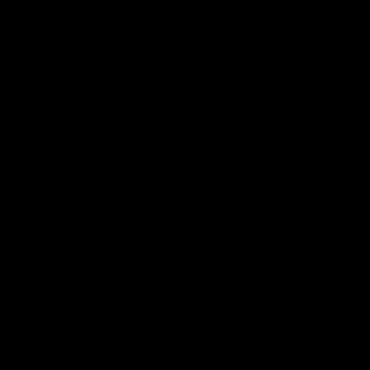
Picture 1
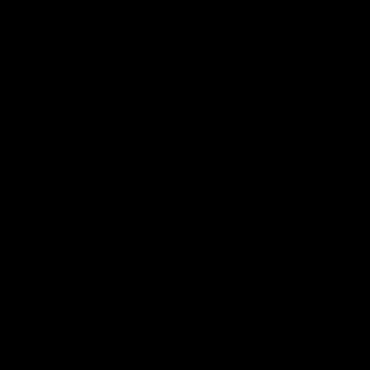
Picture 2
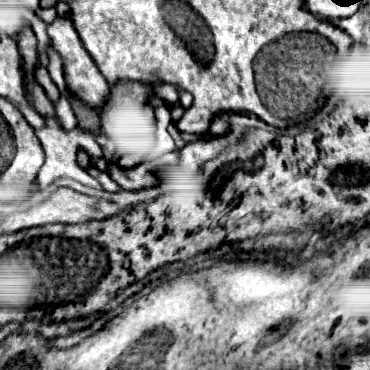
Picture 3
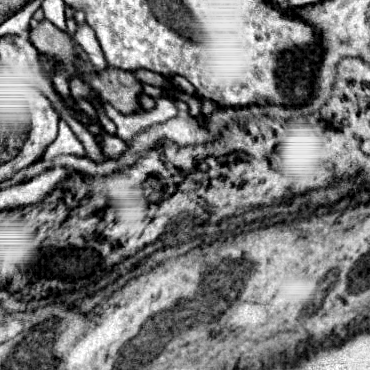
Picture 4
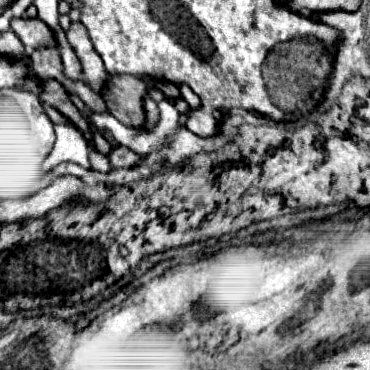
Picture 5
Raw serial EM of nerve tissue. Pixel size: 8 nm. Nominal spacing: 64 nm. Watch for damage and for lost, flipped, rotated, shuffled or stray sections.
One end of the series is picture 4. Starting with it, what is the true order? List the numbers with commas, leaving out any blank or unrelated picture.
4, 5, 3

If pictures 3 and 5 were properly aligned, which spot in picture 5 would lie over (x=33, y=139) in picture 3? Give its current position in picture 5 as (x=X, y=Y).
(x=41, y=133)

